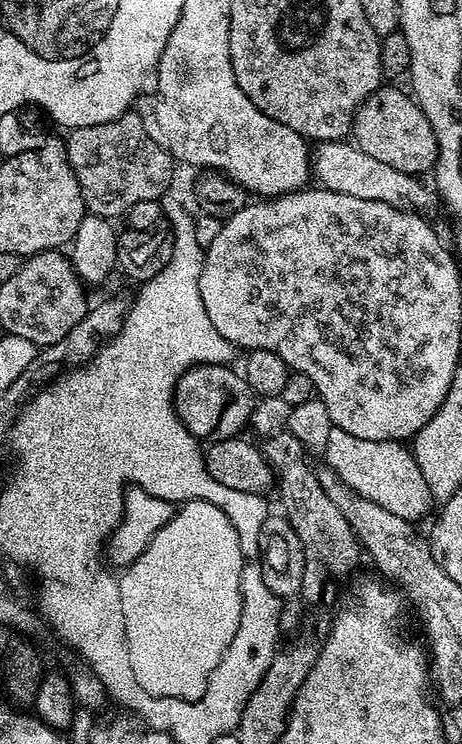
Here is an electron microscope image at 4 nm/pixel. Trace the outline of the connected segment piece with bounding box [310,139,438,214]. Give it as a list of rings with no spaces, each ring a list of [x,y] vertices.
[[[347,139],[317,143],[311,149],[310,155],[315,183],[331,192],[350,194],[350,198],[366,198],[370,202],[386,202],[395,208],[411,210],[417,214],[428,214],[438,204],[437,193],[429,185],[428,189],[421,177],[394,170],[394,166],[386,166],[386,162],[370,158],[370,154],[366,154]]]

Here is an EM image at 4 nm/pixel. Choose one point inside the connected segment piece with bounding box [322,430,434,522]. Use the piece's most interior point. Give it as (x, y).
(385, 471)

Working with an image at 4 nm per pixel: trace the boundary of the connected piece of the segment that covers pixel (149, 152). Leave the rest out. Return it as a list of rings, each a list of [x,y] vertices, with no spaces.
[[[136,110],[124,112],[110,122],[102,122],[98,126],[82,126],[73,128],[67,133],[66,151],[68,161],[74,170],[74,178],[78,178],[78,186],[82,190],[84,207],[91,215],[109,218],[123,217],[134,206],[134,202],[150,202],[160,200],[164,191],[172,184],[172,167],[174,161],[150,134],[146,134],[144,117]]]

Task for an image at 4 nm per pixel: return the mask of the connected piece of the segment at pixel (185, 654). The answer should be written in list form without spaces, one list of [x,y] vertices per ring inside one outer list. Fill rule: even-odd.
[[[205,500],[185,501],[173,513],[170,522],[156,532],[138,559],[127,565],[123,575],[119,575],[119,598],[116,599],[116,608],[120,608],[120,632],[124,632],[124,660],[128,660],[128,664],[223,664],[236,642],[236,636],[239,636],[240,625],[244,623],[241,586],[245,563],[236,525],[226,514],[222,514],[221,508]]]

